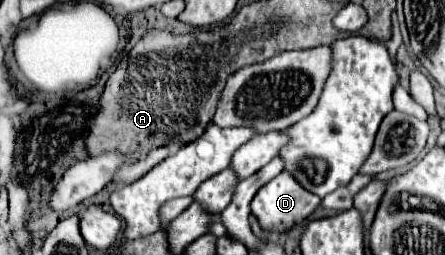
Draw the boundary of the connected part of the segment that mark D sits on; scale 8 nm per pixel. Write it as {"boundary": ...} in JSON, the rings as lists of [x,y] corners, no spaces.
{"boundary":[[[281,171],[275,179],[263,185],[251,201],[251,213],[259,221],[259,225],[267,231],[289,231],[303,219],[307,219],[317,207],[321,199],[309,191],[305,191],[287,171]]]}

